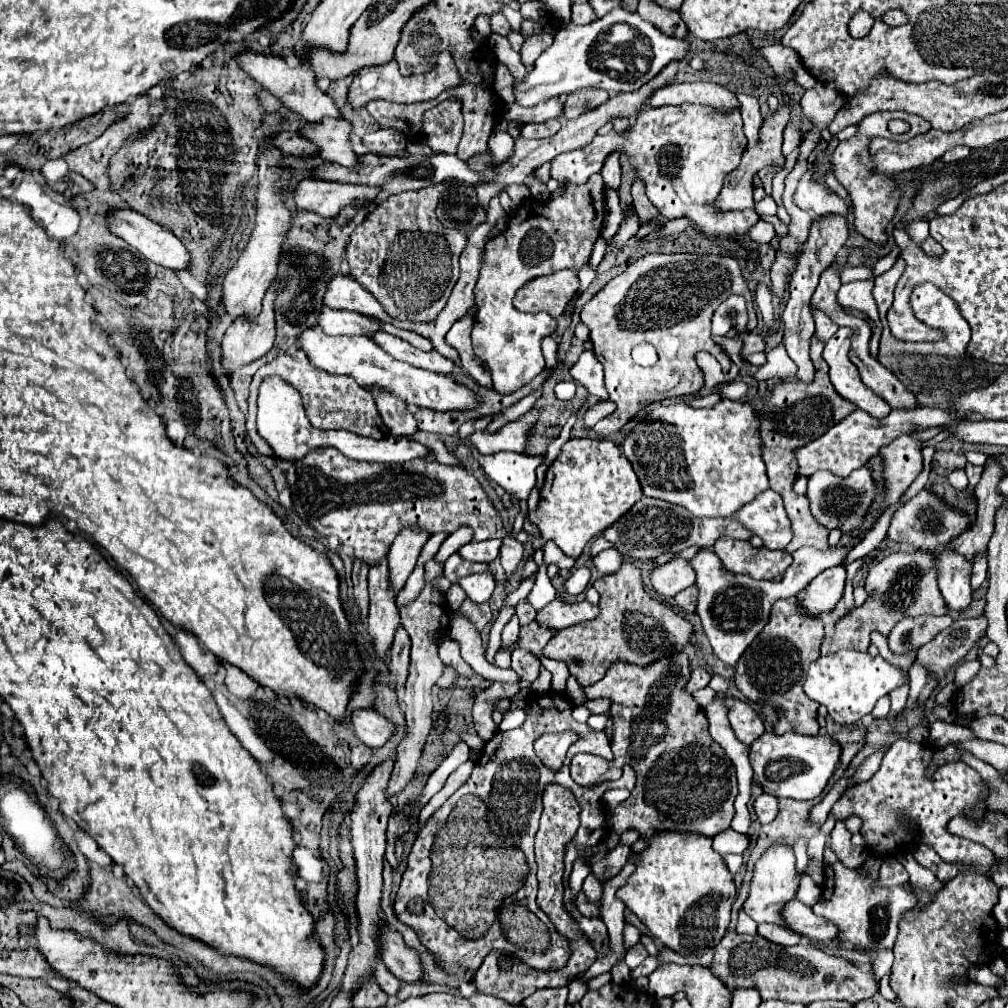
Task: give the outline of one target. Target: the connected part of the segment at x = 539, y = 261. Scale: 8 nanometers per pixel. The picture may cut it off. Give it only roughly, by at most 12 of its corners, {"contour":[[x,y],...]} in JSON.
{"contour":[[601,175],[527,199],[487,243],[473,351],[513,393],[545,369],[549,313],[527,281],[581,269],[605,217]]}

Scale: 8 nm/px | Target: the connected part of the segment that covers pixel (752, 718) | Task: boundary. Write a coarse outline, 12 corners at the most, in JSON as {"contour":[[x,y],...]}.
{"contour":[[731,695],[721,701],[739,741],[763,735],[761,717]]}

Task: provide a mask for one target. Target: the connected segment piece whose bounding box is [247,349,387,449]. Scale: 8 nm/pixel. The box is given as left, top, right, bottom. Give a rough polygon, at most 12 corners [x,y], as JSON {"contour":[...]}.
{"contour":[[297,349],[263,365],[253,381],[247,435],[265,375],[299,389],[315,429],[383,439],[387,427],[371,393],[331,375]]}

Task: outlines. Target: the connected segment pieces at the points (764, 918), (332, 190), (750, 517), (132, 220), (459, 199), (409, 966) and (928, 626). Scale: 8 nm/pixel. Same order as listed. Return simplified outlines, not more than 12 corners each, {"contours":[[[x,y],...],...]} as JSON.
{"contours":[[[773,843],[755,863],[743,911],[757,923],[783,921],[799,873],[793,849]],[[303,179],[295,205],[335,217],[351,201],[377,201],[367,185]],[[763,491],[733,517],[767,549],[793,537],[783,499]],[[115,211],[109,229],[149,261],[187,271],[191,255],[137,211]],[[453,179],[437,219],[471,233],[487,221],[471,185]],[[381,927],[381,957],[403,983],[423,977],[421,957],[397,929]],[[949,615],[905,617],[887,643],[895,655],[923,647],[953,623]]]}

